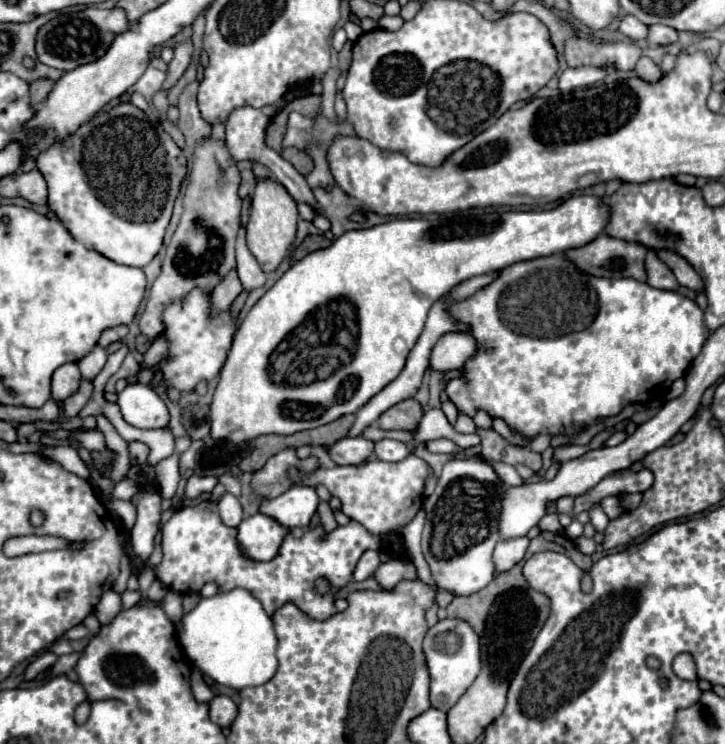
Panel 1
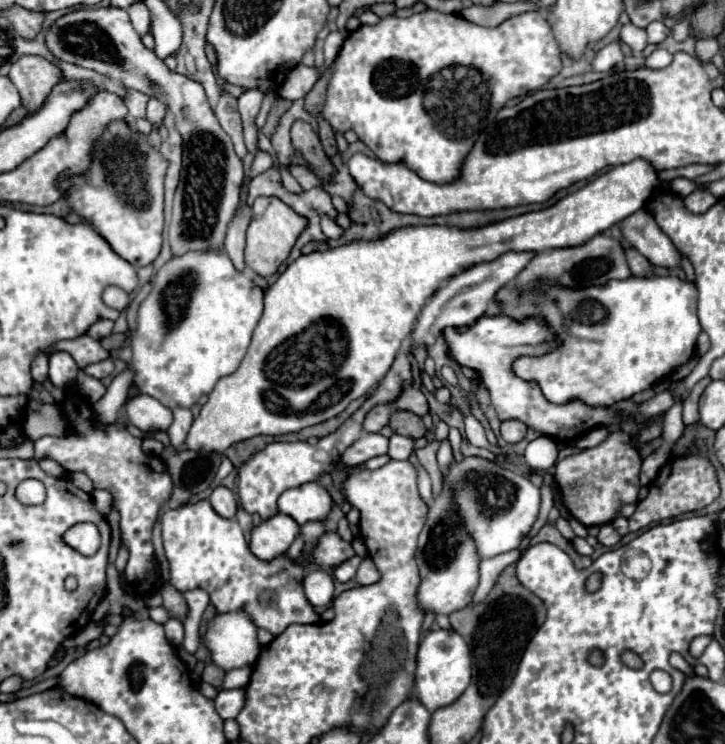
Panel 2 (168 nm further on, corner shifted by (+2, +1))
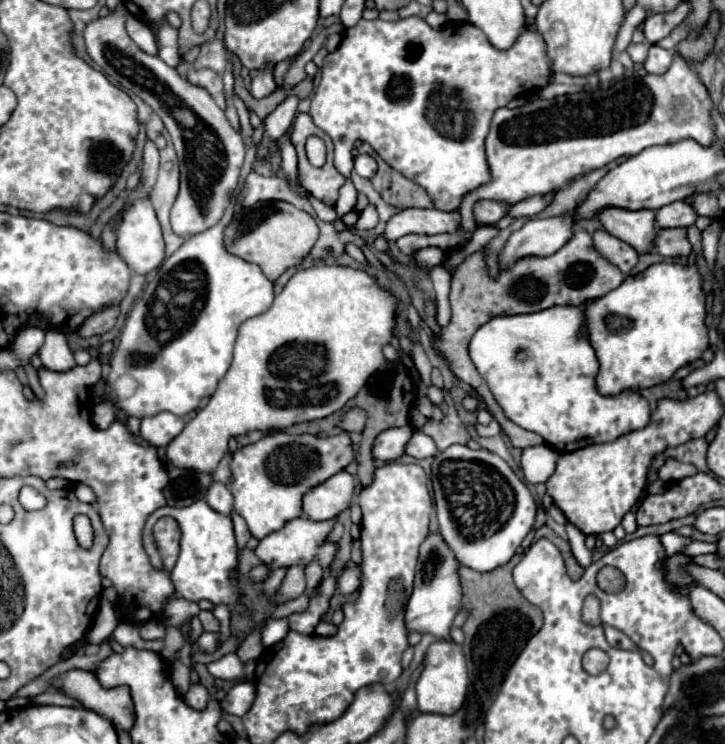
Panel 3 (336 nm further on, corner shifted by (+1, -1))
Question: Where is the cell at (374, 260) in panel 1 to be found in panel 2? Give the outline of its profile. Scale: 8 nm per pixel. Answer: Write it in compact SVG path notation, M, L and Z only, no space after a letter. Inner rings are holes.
M634 159L626 165L616 165L612 167L610 171L602 173L600 177L596 177L594 181L586 183L582 189L566 195L564 199L560 199L558 203L554 203L552 207L546 207L546 209L540 209L540 211L532 211L532 213L526 213L526 215L518 215L518 217L510 217L506 221L500 221L500 223L494 223L494 225L486 225L482 229L472 229L472 231L462 231L462 229L454 229L454 227L440 227L440 225L430 225L430 227L404 227L404 229L396 229L392 231L390 235L378 239L378 241L354 241L350 245L342 245L342 247L336 247L336 249L328 249L324 253L316 251L316 253L310 253L310 255L302 255L298 257L294 263L290 263L286 267L286 271L278 277L278 281L266 291L264 295L264 313L262 313L262 319L258 321L254 333L252 333L252 341L250 341L250 347L240 363L240 367L232 373L232 375L226 375L222 377L216 387L212 389L212 393L208 395L208 401L206 405L200 409L200 415L194 419L188 435L186 435L186 441L184 441L184 447L186 449L194 449L194 451L200 451L200 453L224 453L232 443L236 441L244 441L244 439L250 439L254 435L284 435L284 433L294 433L294 431L300 431L304 427L310 427L310 425L318 425L326 419L332 419L336 417L338 413L342 413L350 401L362 397L368 389L372 389L374 385L378 385L384 375L388 373L390 365L394 363L394 357L398 353L398 349L402 347L402 341L412 333L412 327L414 327L414 321L420 313L420 309L426 305L426 301L436 293L436 289L440 287L440 283L456 273L460 273L462 269L470 267L470 265L476 265L476 263L482 263L482 261L492 261L496 259L498 255L506 253L506 251L544 251L544 249L556 249L556 247L574 247L574 245L582 245L586 243L592 235L598 235L602 231L606 231L608 227L620 223L624 217L632 215L634 211L638 211L640 207L646 205L646 197L650 197L650 193L654 193L654 189L658 187L668 187L666 181L660 181L658 179L658 171L648 163L648 161L642 161L642 159Z

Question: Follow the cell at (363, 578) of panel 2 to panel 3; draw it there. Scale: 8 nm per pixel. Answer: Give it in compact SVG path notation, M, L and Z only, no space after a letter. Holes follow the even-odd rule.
M351 567L351 569L345 569L337 581L337 589L341 593L353 593L355 589L359 589L361 585L361 567Z

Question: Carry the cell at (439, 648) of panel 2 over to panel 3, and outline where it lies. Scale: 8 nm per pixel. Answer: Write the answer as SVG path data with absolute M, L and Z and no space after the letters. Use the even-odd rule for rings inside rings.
M445 639L431 643L423 659L423 671L415 683L417 709L421 713L441 713L441 715L455 713L465 701L467 683L469 683L469 677L467 677L463 647L455 641L445 641Z

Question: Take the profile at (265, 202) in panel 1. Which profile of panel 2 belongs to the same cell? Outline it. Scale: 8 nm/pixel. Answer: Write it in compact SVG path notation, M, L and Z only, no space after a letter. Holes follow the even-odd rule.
M258 197L252 205L252 213L254 217L250 221L248 239L246 239L246 265L256 275L270 277L288 259L298 235L308 227L308 221L278 197Z

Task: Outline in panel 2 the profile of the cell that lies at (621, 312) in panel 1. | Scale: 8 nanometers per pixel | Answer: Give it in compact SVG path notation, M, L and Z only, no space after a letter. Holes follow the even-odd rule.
M652 275L652 277L628 277L626 281L608 281L600 287L586 289L564 289L552 285L548 289L518 293L516 289L500 289L498 301L502 303L500 313L514 319L524 319L526 315L542 315L556 329L560 337L560 347L544 357L520 357L514 361L512 369L526 381L536 381L544 397L552 403L566 403L570 399L580 399L590 405L614 405L628 399L654 383L662 381L694 357L696 337L702 331L696 315L696 293L694 283L682 281L672 275Z

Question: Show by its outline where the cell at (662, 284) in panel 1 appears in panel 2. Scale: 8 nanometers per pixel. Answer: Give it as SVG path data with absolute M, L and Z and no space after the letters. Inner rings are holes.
M632 247L626 249L626 261L628 261L628 267L630 267L632 275L636 275L636 277L644 277L644 275L650 275L650 273L652 273L648 259L646 259L644 255L640 255L640 253L638 253L636 249L632 249Z

